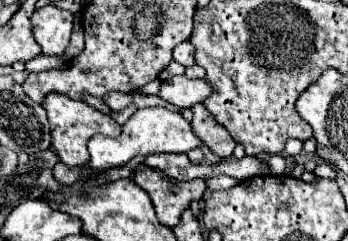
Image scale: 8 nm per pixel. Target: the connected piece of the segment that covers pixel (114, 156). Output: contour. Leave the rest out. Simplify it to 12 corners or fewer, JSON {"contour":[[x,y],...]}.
{"contour":[[165,107],[137,109],[119,137],[89,141],[89,167],[201,147],[191,123]]}

